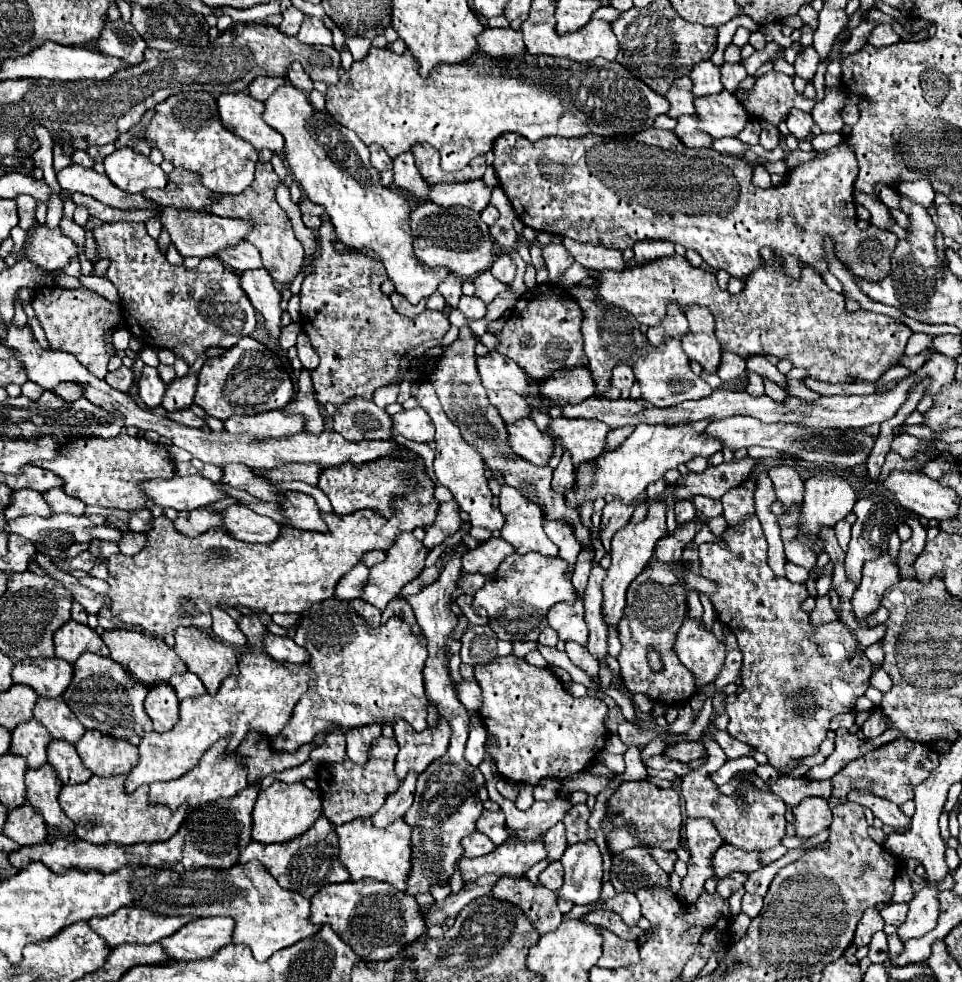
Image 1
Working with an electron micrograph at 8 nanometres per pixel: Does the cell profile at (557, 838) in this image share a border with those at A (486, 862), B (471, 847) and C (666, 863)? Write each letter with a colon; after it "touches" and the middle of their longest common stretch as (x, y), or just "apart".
A: touches (543, 847)
B: apart
C: apart

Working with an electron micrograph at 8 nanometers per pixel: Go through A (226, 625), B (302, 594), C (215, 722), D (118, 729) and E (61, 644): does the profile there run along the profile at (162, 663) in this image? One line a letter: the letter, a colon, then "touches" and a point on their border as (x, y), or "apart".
A: apart
B: touches (145, 632)
C: apart
D: touches (127, 672)
E: touches (105, 644)

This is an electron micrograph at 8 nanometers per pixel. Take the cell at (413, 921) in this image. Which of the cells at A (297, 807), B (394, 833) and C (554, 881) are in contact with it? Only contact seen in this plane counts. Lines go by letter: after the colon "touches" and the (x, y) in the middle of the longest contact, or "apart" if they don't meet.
A: apart
B: touches (378, 880)
C: apart

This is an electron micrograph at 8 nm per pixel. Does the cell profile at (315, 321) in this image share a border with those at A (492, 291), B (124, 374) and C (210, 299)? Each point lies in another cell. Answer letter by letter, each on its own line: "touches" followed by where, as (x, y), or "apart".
A: apart
B: apart
C: apart

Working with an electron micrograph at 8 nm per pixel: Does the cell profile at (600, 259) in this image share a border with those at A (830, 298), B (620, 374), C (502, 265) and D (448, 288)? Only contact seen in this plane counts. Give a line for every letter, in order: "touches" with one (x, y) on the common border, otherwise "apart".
A: touches (614, 270)
B: apart
C: apart
D: apart

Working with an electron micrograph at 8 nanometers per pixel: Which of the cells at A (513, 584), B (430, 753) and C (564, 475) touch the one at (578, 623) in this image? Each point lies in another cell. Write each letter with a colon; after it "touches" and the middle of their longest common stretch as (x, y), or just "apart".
A: touches (554, 605)
B: apart
C: apart

